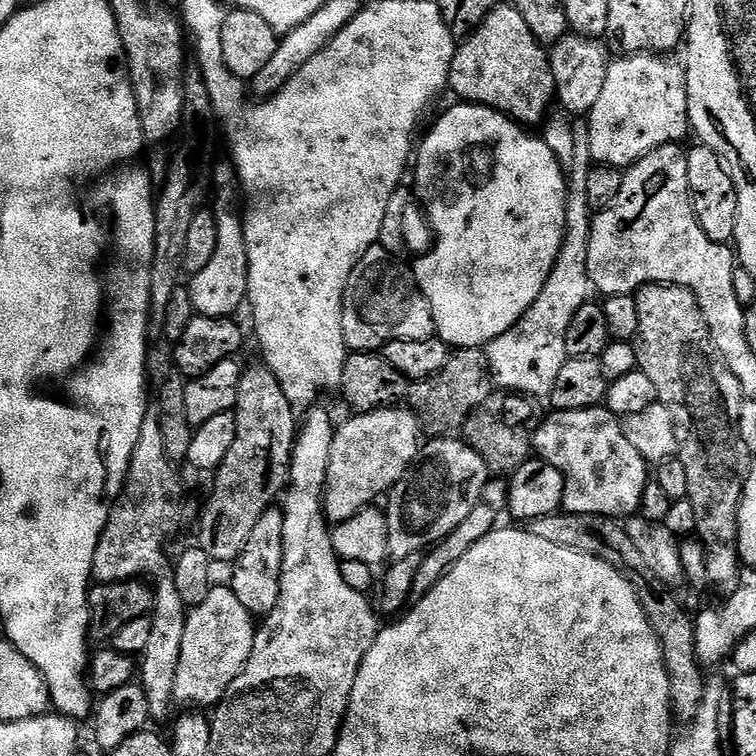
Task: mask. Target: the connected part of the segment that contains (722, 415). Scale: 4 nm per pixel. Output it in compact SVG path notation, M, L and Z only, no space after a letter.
M646 284L639 292L635 293L635 298L638 302L638 334L634 341L636 345L636 367L639 372L646 374L646 378L650 378L650 383L652 383L656 391L657 401L664 404L666 410L670 410L670 418L674 418L676 451L679 460L686 468L687 485L689 486L687 499L690 502L694 502L694 519L698 522L695 535L702 542L702 546L706 550L706 574L708 575L708 583L712 586L728 583L728 585L731 585L742 571L740 547L738 546L738 514L740 513L740 503L742 502L742 494L746 486L748 472L754 467L753 453L749 452L748 448L742 442L740 431L738 430L738 410L742 410L742 402L746 399L744 391L742 390L742 386L738 386L738 378L734 378L734 374L730 374L730 366L726 366L726 362L722 362L722 358L710 338L710 330L706 326L706 318L698 306L698 298L694 298L694 294L688 288L683 288L677 284Z

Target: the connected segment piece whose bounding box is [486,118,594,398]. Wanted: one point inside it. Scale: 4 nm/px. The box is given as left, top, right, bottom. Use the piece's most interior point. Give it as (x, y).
(527, 359)

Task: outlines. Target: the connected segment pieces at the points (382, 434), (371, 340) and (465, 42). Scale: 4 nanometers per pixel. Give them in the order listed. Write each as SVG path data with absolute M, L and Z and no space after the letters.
M404 406L361 412L337 427L330 446L324 487L324 514L337 525L367 509L375 496L391 492L420 455L422 425L415 412Z
M379 246L366 250L354 266L354 274L350 274L350 282L346 286L344 305L342 306L342 334L349 353L353 352L380 352L386 345L395 340L413 340L422 342L436 336L434 314L430 314L430 302L422 294L416 281L415 271L408 268L403 259L394 257Z
M508 2L497 3L484 21L463 37L450 64L447 87L461 101L485 104L524 126L543 125L556 94L552 61L545 45L530 34L522 14Z

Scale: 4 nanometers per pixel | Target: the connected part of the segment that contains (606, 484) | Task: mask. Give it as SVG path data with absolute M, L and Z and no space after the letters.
M607 407L583 408L569 412L553 411L536 431L534 452L550 466L558 466L564 475L563 511L570 514L598 514L613 518L627 518L639 513L642 490L646 490L650 479L649 461L634 450L634 445L626 439L623 423Z

